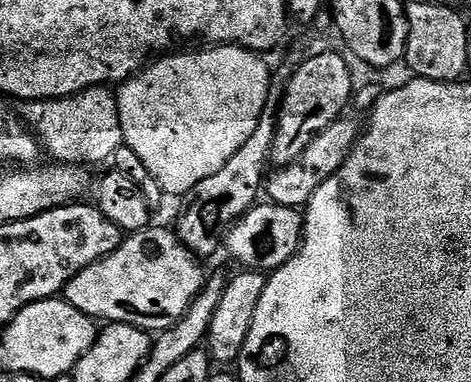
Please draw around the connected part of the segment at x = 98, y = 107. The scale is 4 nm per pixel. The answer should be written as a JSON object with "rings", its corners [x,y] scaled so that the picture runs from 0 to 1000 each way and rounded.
{"rings":[[[229,225],[187,228],[144,259],[72,259],[51,272],[40,298],[53,330],[79,356],[106,419],[157,432],[229,429],[244,390],[263,377],[246,246]]]}

